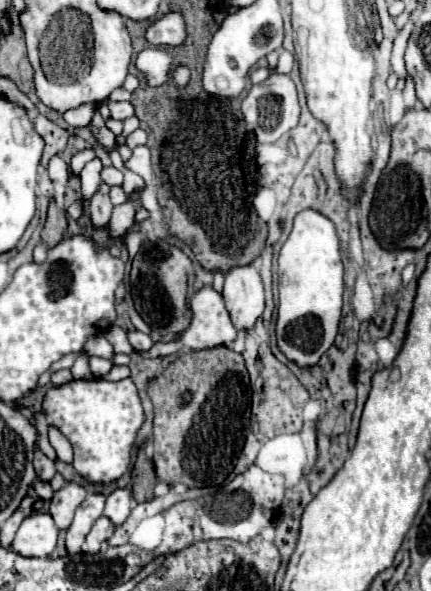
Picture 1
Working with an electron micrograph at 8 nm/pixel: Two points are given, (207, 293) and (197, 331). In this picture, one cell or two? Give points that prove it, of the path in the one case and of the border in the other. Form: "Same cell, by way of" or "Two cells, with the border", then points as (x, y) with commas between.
Same cell, by way of (212, 318)

